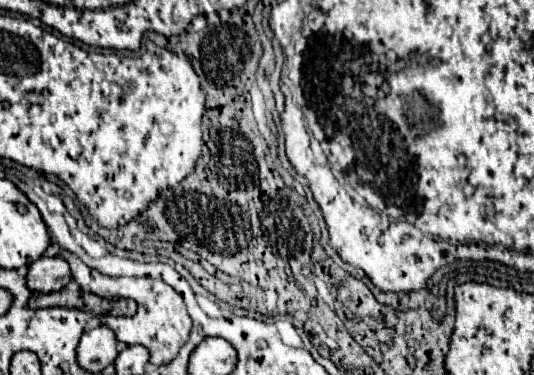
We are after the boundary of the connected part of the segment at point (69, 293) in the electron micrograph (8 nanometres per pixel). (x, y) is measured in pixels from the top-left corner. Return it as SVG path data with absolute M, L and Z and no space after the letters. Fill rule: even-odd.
M71 282L59 292L49 292L49 294L39 294L33 296L29 306L31 308L49 308L49 306L65 306L65 308L81 308L81 296L83 290Z

